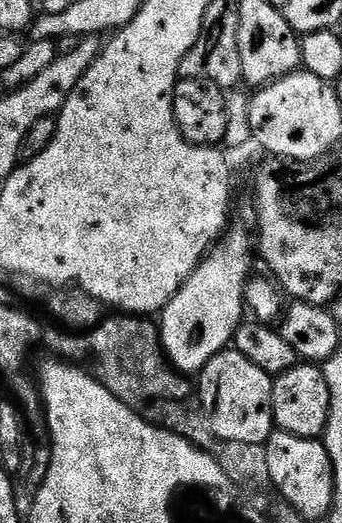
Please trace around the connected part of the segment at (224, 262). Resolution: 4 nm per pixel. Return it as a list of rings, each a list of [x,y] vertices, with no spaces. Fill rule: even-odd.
[[[229,229],[204,255],[203,262],[182,284],[182,288],[164,305],[158,318],[160,343],[168,361],[182,374],[199,375],[216,354],[229,349],[236,329],[246,318],[246,291],[254,258],[254,238],[244,230]]]

